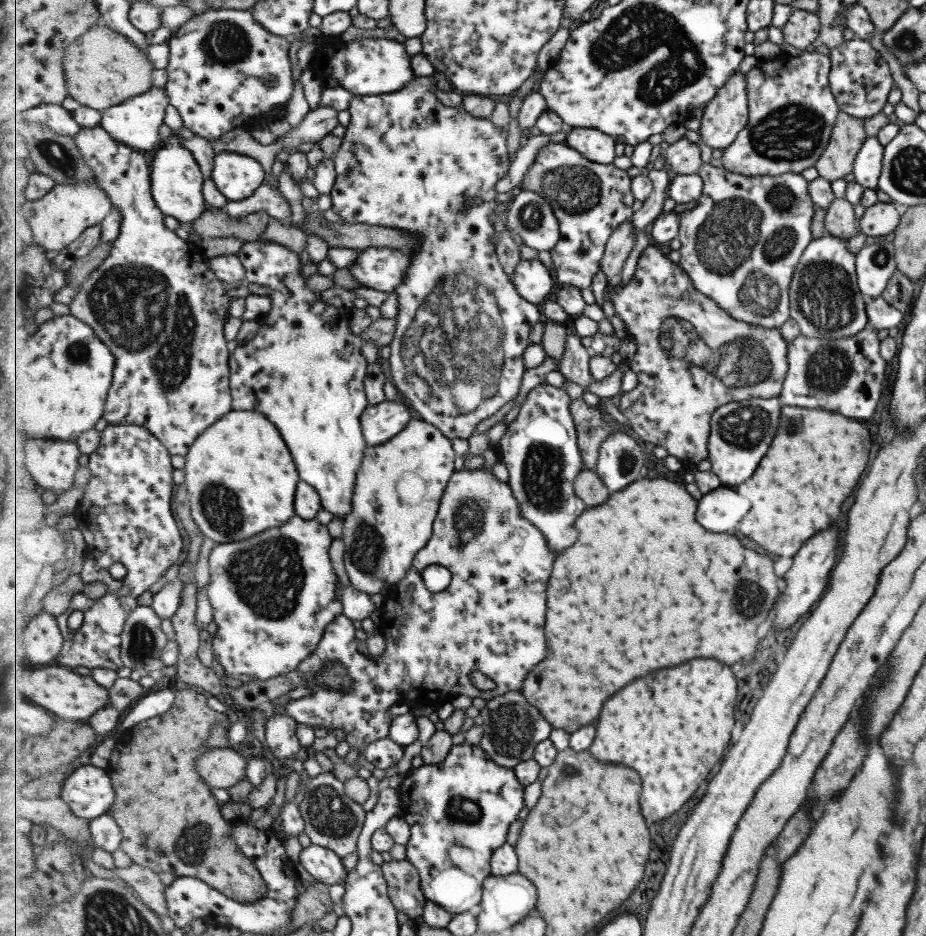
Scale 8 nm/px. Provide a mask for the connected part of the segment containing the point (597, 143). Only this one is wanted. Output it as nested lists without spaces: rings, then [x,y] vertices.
[[[571,127],[565,142],[593,162],[611,164],[616,161],[616,137],[605,134],[605,131],[593,127]]]

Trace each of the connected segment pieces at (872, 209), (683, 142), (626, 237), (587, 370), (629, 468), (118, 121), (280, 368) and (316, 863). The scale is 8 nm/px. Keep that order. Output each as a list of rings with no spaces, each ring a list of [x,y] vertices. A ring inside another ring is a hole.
[[[877,201],[864,208],[864,213],[857,219],[858,232],[865,236],[883,238],[891,234],[898,225],[901,207],[893,202]]]
[[[683,137],[679,142],[666,148],[665,161],[669,164],[667,168],[679,175],[697,174],[703,164],[701,148]]]
[[[632,220],[624,222],[608,240],[607,250],[602,260],[602,272],[607,276],[608,282],[619,278],[627,258],[635,248],[636,228]]]
[[[577,334],[567,337],[559,371],[564,378],[588,388],[589,384],[593,384],[595,380],[590,367],[592,356],[583,344],[582,339]]]
[[[614,432],[600,446],[596,473],[611,492],[619,492],[641,479],[647,450],[638,437]]]
[[[153,88],[149,93],[133,97],[121,106],[113,106],[112,109],[103,110],[103,122],[101,127],[113,135],[116,141],[122,142],[132,149],[156,150],[163,144],[159,139],[159,128],[165,125],[165,108],[171,106],[167,89]]]
[[[265,240],[251,241],[245,243],[236,255],[241,259],[241,262],[244,263],[246,280],[253,284],[267,286],[268,290],[270,290],[268,297],[272,302],[272,308],[266,316],[260,318],[263,326],[261,326],[261,331],[258,332],[258,335],[253,340],[245,343],[241,348],[236,348],[231,354],[230,365],[232,367],[231,387],[232,397],[234,398],[233,408],[235,410],[263,413],[281,430],[281,436],[286,440],[288,447],[292,451],[293,458],[296,461],[296,467],[300,471],[301,480],[308,482],[317,489],[325,510],[343,519],[352,512],[352,498],[355,496],[357,473],[359,473],[361,465],[363,465],[364,454],[369,447],[361,420],[361,417],[370,405],[364,383],[365,377],[368,374],[369,362],[367,362],[367,358],[361,354],[361,346],[363,346],[361,336],[351,332],[351,326],[349,326],[349,324],[351,324],[351,318],[353,318],[351,309],[337,308],[337,306],[333,306],[333,304],[327,304],[327,302],[323,300],[321,291],[311,290],[311,288],[307,286],[307,282],[305,282],[306,277],[301,274],[301,268],[303,268],[301,256],[299,256],[298,252],[282,244]]]
[[[312,844],[302,849],[300,863],[325,884],[345,884],[348,877],[343,860],[334,850]]]

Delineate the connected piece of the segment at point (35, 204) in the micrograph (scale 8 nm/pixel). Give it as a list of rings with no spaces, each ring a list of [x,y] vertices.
[[[83,181],[75,185],[57,185],[49,195],[39,201],[22,199],[22,223],[32,228],[33,243],[39,242],[46,250],[58,253],[83,236],[87,229],[102,223],[113,209],[109,192],[101,188],[99,182]]]

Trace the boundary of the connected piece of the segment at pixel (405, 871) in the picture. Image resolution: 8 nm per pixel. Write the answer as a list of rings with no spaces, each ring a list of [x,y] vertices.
[[[406,858],[382,864],[385,878],[388,879],[388,893],[397,910],[409,916],[410,920],[424,914],[428,898],[421,886],[420,871]]]

